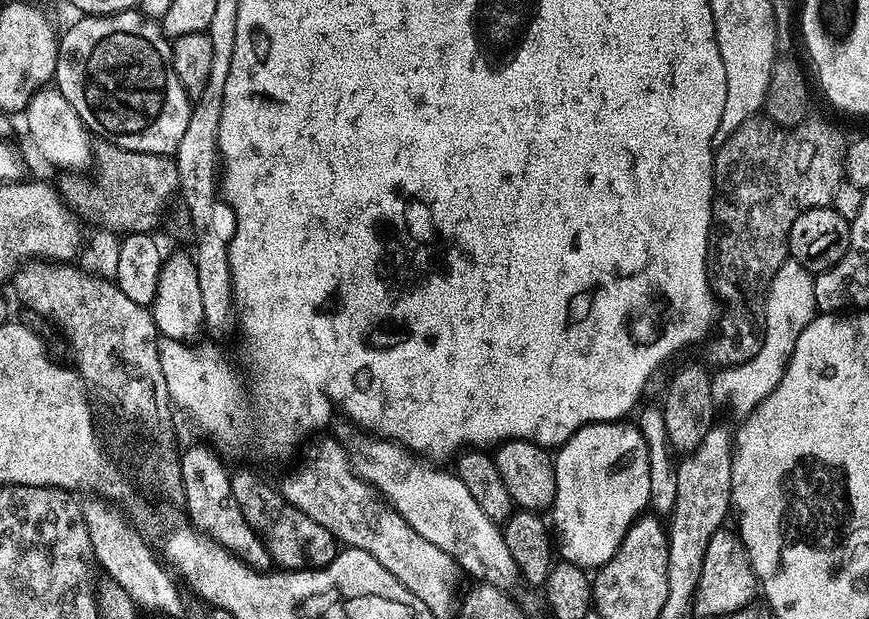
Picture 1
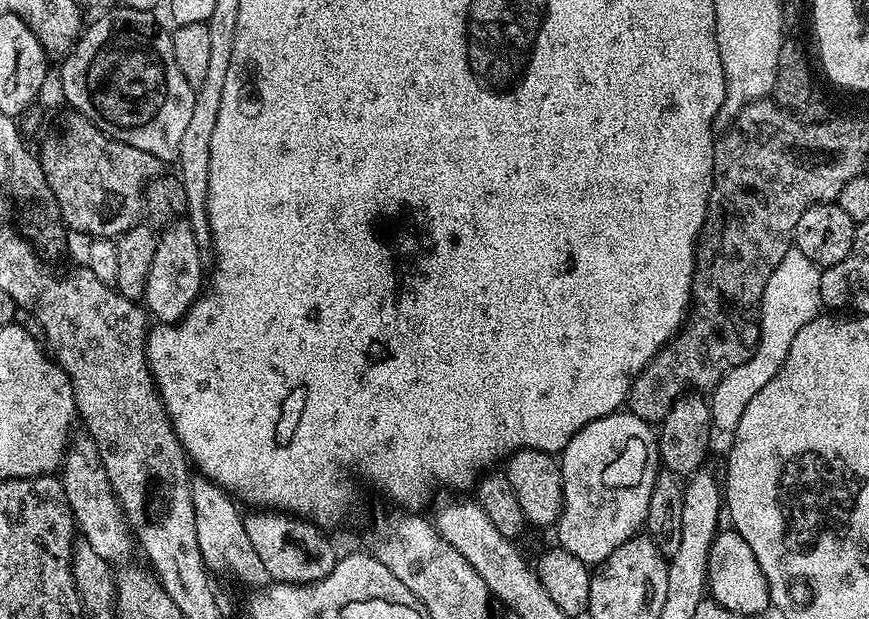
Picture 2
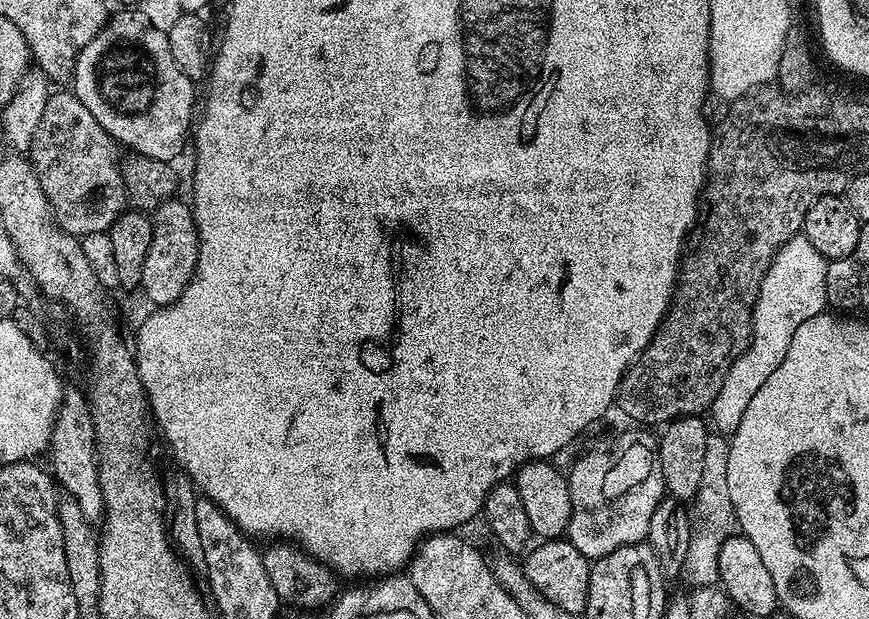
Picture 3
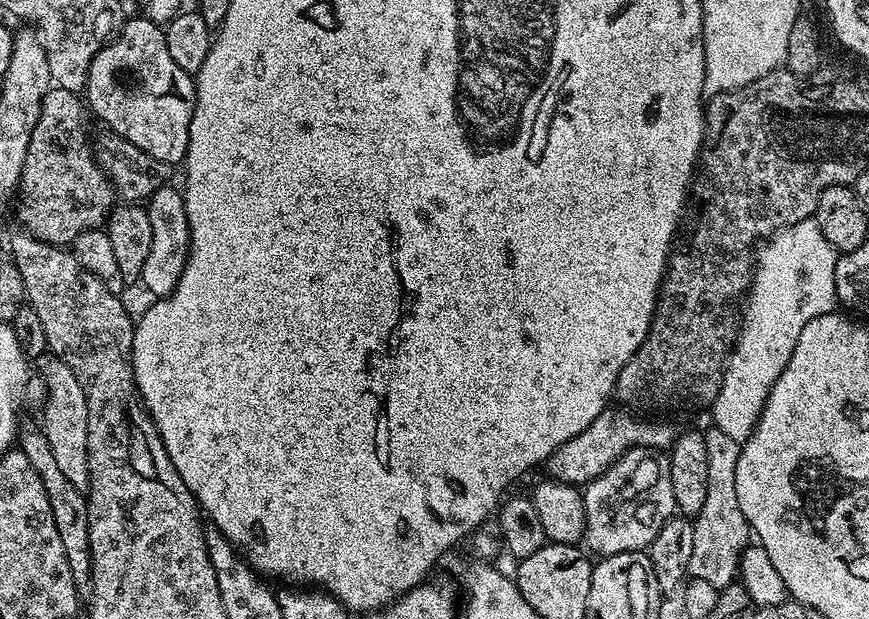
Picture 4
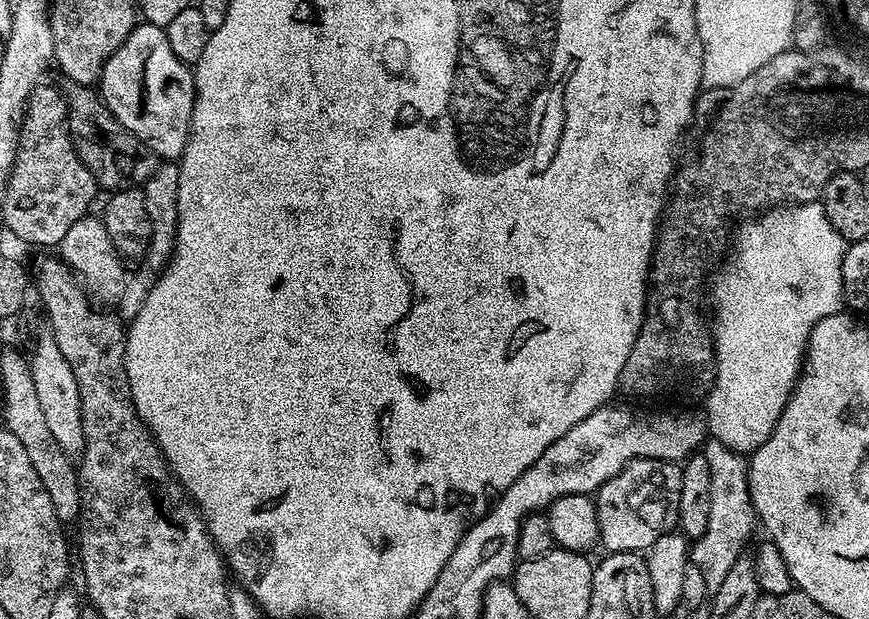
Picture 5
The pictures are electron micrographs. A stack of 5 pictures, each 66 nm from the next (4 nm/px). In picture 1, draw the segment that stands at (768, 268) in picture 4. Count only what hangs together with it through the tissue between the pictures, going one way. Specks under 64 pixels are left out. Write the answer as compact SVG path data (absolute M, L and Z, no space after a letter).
M787 259L778 274L774 274L771 286L768 287L768 301L764 304L764 344L746 362L736 364L732 368L719 369L712 376L712 400L721 413L729 412L736 422L743 422L756 407L778 386L786 366L790 362L790 354L794 354L794 346L798 342L798 334L806 330L808 323L818 314L816 299L814 298L814 276L807 268L802 267L797 260Z

